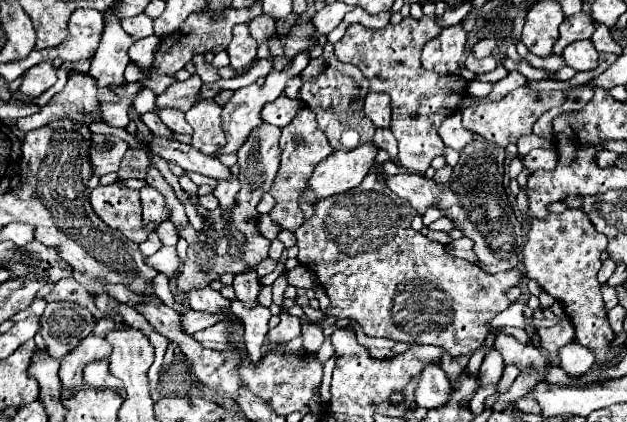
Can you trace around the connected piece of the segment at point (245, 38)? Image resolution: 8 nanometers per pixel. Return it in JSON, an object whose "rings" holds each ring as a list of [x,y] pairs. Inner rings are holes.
{"rings":[[[235,25],[233,27],[233,41],[227,47],[230,65],[234,69],[242,69],[257,57],[257,41],[251,37],[247,25]]]}

